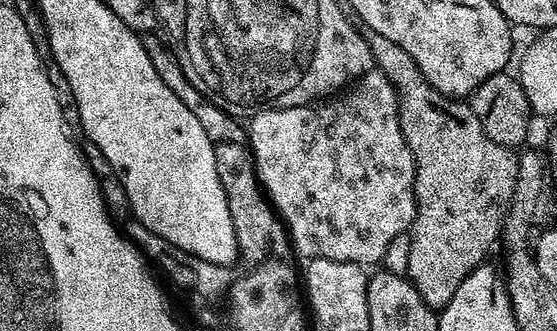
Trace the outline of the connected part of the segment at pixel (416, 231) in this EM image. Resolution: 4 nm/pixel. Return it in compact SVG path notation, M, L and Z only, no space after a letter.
M363 27L361 34L364 42L368 42L368 50L372 50L374 55L374 68L388 78L398 94L400 130L414 159L414 201L418 205L408 233L410 250L406 276L428 307L441 310L448 306L448 302L452 302L452 294L456 294L460 282L464 282L464 278L468 278L468 274L475 272L489 257L486 255L490 247L499 243L502 224L515 189L518 156L511 149L500 146L500 142L492 142L492 138L484 134L484 126L480 126L480 118L476 118L469 103L440 94L440 90L436 90L436 86L424 78L408 50L396 46L396 42L384 38L384 34L376 34L376 30L371 28Z

